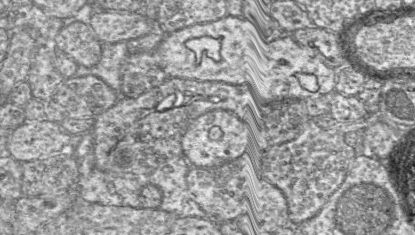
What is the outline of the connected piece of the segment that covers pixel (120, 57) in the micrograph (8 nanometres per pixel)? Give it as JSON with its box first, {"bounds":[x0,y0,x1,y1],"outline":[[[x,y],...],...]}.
{"bounds":[75,42,127,96],"outline":[[[125,42],[103,43],[99,62],[92,67],[79,65],[75,75],[98,77],[120,96],[121,65],[127,56]]]}

